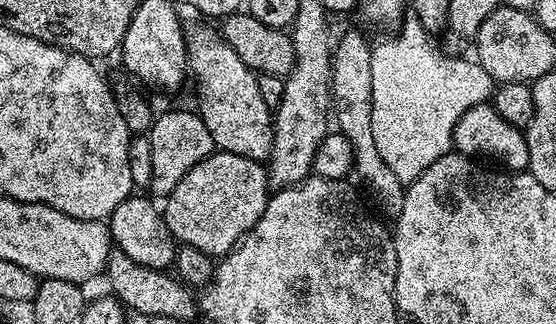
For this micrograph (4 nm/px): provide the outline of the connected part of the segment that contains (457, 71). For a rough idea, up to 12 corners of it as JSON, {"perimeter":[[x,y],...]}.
{"perimeter":[[414,17],[372,47],[374,142],[407,185],[494,95]]}

